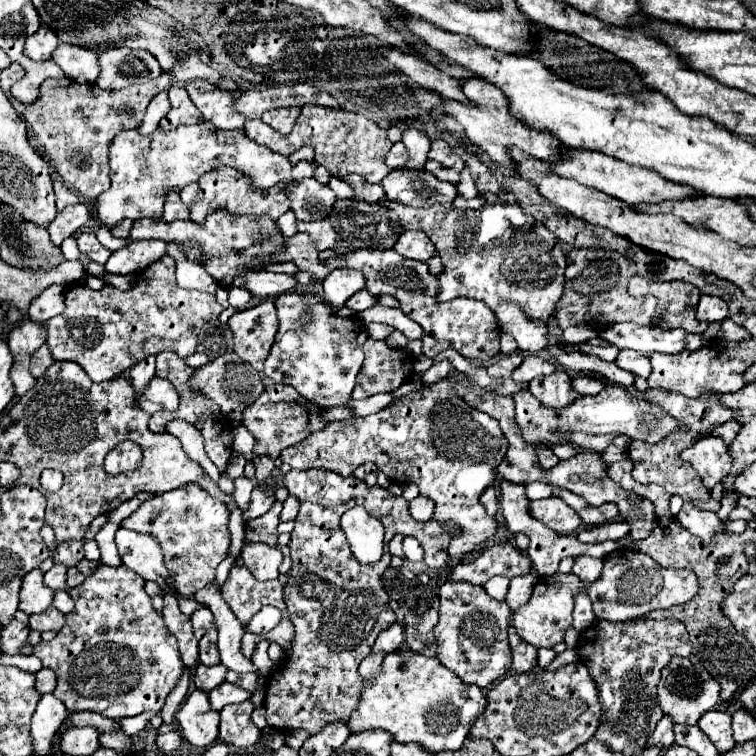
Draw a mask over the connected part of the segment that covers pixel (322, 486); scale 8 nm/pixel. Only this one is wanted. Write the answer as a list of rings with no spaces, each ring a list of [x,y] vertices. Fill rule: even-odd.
[[[306,469],[288,471],[282,477],[282,483],[290,495],[300,501],[300,511],[294,519],[296,527],[290,539],[290,557],[294,565],[290,569],[288,585],[284,587],[286,607],[296,627],[296,635],[290,655],[286,655],[286,661],[276,667],[268,681],[264,709],[270,727],[280,731],[304,729],[310,735],[316,735],[328,723],[348,723],[352,711],[360,703],[364,687],[358,665],[370,653],[378,633],[396,623],[396,615],[388,607],[388,595],[380,583],[382,571],[390,563],[390,537],[394,533],[434,537],[436,569],[444,569],[450,563],[450,535],[446,535],[434,519],[428,523],[414,521],[404,497],[394,497],[388,489],[376,485],[366,487],[366,483],[356,477],[344,479],[334,471]],[[356,505],[362,505],[372,517],[382,521],[385,530],[382,559],[372,565],[362,565],[352,557],[344,533],[338,527],[340,515]]]

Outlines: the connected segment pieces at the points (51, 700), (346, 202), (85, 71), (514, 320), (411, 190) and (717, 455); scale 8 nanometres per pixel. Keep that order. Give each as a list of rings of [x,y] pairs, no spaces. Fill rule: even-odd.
[[[54,695],[40,697],[30,723],[30,737],[36,755],[52,755],[52,741],[68,717],[66,705]]]
[[[338,199],[328,215],[330,225],[338,233],[340,241],[344,241],[350,249],[392,249],[398,235],[402,233],[402,227],[398,223],[398,215],[394,211],[386,209],[384,205],[378,203],[364,203],[364,201],[354,201],[354,199]]]
[[[60,43],[56,47],[56,63],[72,81],[78,83],[92,85],[100,75],[98,53],[94,49]]]
[[[502,303],[496,311],[496,319],[498,319],[502,331],[512,333],[512,337],[516,339],[520,351],[524,351],[528,355],[536,355],[546,347],[548,327],[528,319],[518,305]]]
[[[394,169],[382,179],[382,187],[388,199],[412,207],[452,205],[458,195],[454,183],[438,181],[426,171],[418,171],[418,175],[398,175],[398,169]]]
[[[714,435],[698,439],[698,443],[682,451],[682,459],[692,463],[707,489],[714,489],[730,471],[728,447],[722,443],[722,439],[716,439]]]

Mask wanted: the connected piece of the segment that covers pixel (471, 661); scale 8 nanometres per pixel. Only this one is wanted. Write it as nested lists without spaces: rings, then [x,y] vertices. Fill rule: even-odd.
[[[466,581],[460,583],[444,583],[438,591],[440,597],[440,621],[432,629],[438,651],[436,657],[444,667],[448,667],[454,675],[458,675],[464,683],[472,683],[478,687],[488,687],[492,681],[498,681],[506,675],[510,669],[510,647],[508,647],[508,619],[510,619],[510,609],[506,607],[504,601],[492,599],[482,587],[474,587]]]

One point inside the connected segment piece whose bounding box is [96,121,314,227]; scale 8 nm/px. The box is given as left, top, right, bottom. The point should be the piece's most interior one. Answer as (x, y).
(144, 168)

